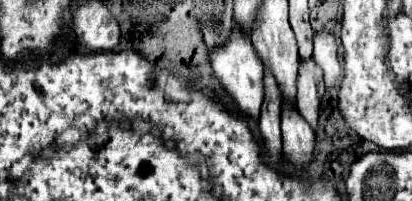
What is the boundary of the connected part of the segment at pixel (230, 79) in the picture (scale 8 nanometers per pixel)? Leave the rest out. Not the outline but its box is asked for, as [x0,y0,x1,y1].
[210,27,264,119]

